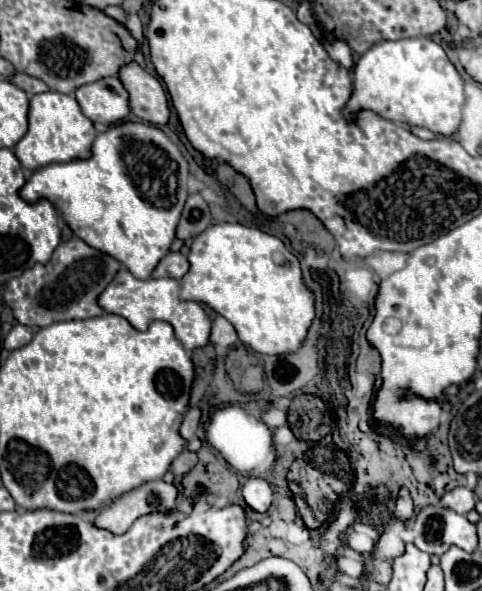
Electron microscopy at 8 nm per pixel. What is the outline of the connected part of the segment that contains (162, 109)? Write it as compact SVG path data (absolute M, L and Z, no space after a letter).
M135 60L119 68L117 78L129 92L131 114L151 124L167 124L169 108L161 82L143 70Z

